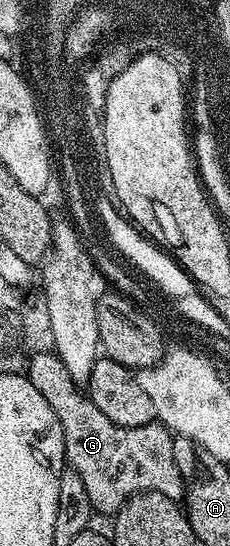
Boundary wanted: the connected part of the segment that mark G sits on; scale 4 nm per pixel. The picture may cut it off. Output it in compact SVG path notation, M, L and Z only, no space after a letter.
M48 349L34 355L27 363L27 379L49 401L49 409L57 413L61 421L61 433L65 441L65 463L81 477L85 493L92 508L103 515L114 516L134 495L142 491L156 491L176 501L185 495L183 478L173 461L173 445L176 436L162 423L146 423L136 427L119 427L93 401L87 398L80 384L69 377L61 357Z

